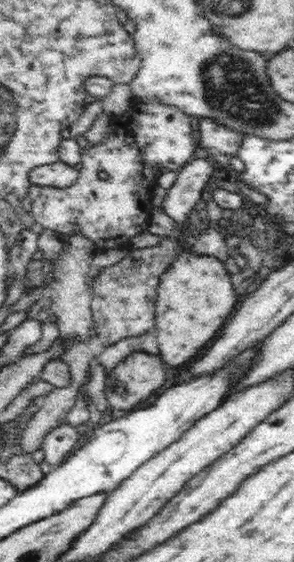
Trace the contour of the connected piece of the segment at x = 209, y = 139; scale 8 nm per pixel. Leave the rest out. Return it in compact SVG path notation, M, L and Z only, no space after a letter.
M201 118L198 125L200 131L199 147L210 152L220 152L225 155L232 155L232 157L238 157L240 144L246 136L244 133L232 130L212 118Z

